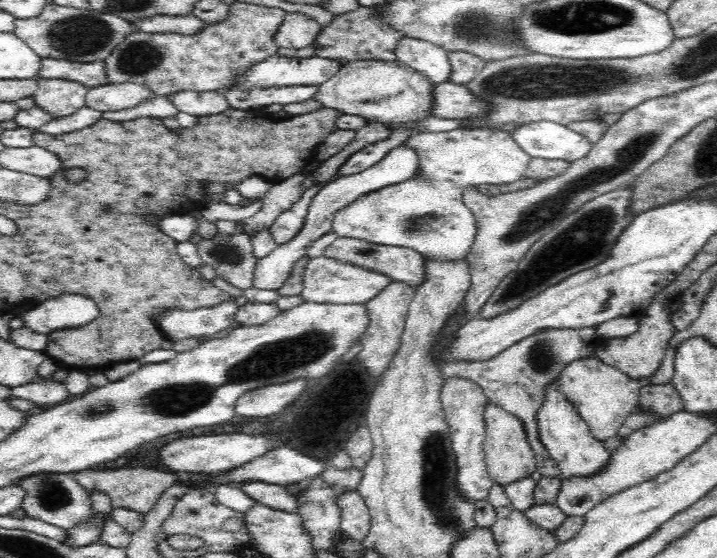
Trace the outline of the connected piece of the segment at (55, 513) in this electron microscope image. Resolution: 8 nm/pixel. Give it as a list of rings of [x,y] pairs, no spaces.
[[[36,473],[35,475],[25,476],[15,485],[24,489],[25,495],[21,508],[24,510],[26,517],[43,520],[48,524],[70,530],[70,528],[76,528],[84,520],[94,516],[95,510],[91,505],[90,492],[66,473]]]

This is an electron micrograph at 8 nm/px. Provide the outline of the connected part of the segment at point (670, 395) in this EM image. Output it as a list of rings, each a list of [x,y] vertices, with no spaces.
[[[671,382],[652,386],[642,383],[639,394],[639,408],[655,412],[657,416],[669,417],[675,412],[684,411],[684,403]]]

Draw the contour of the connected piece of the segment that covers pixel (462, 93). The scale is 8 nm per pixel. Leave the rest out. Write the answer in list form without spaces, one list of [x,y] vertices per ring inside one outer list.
[[[444,81],[433,86],[435,105],[431,112],[437,117],[467,119],[483,117],[491,107],[487,100],[478,100],[466,85]]]

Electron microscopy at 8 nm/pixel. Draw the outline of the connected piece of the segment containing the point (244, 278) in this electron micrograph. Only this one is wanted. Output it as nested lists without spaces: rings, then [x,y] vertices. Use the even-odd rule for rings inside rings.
[[[218,231],[216,236],[202,238],[195,245],[204,267],[214,268],[217,276],[238,288],[253,287],[258,257],[252,253],[252,238],[244,232],[238,231],[231,236]]]

